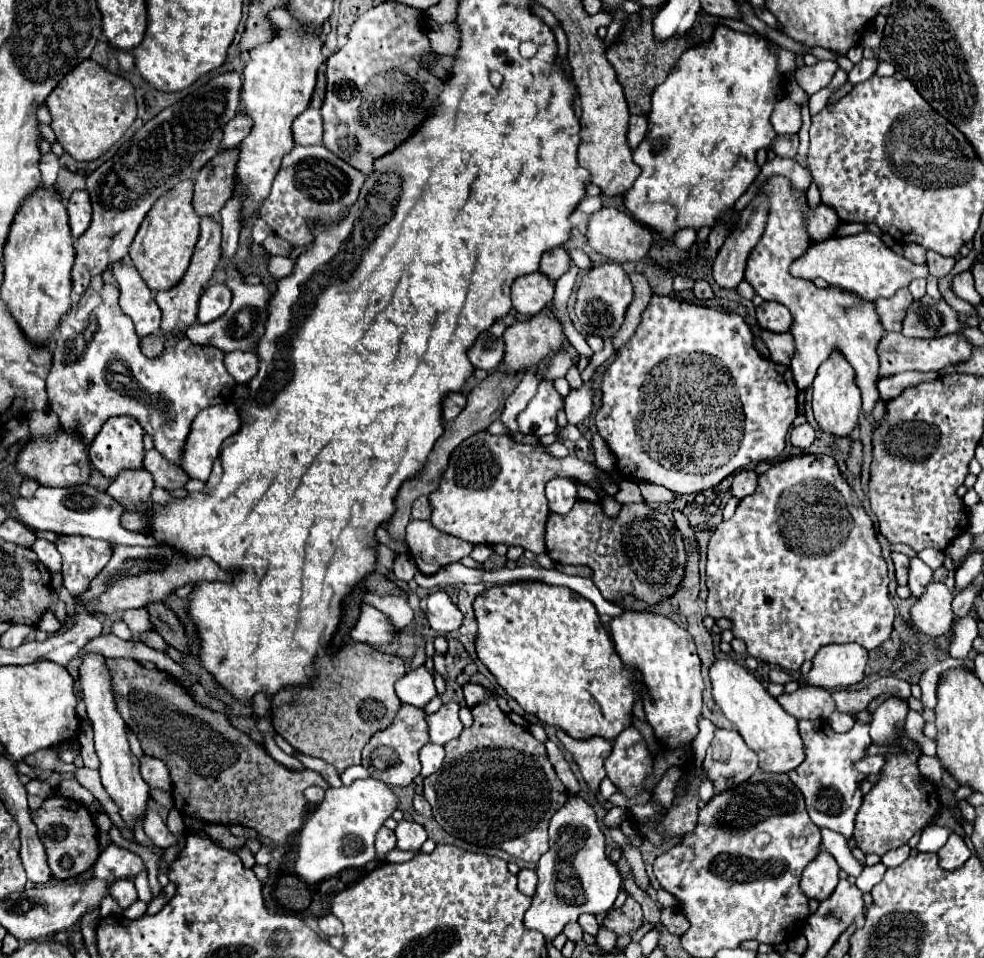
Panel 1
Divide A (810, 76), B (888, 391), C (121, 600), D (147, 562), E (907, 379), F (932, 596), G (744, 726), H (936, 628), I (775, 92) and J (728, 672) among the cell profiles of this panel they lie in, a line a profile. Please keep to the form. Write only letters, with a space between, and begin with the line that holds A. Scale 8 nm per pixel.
A
B E
C D
F H
G J
I

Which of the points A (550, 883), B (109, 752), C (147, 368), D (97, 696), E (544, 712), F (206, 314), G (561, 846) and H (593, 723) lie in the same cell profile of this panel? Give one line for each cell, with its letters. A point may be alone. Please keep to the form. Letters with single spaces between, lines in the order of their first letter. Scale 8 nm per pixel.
A G
B D
C
E H
F

